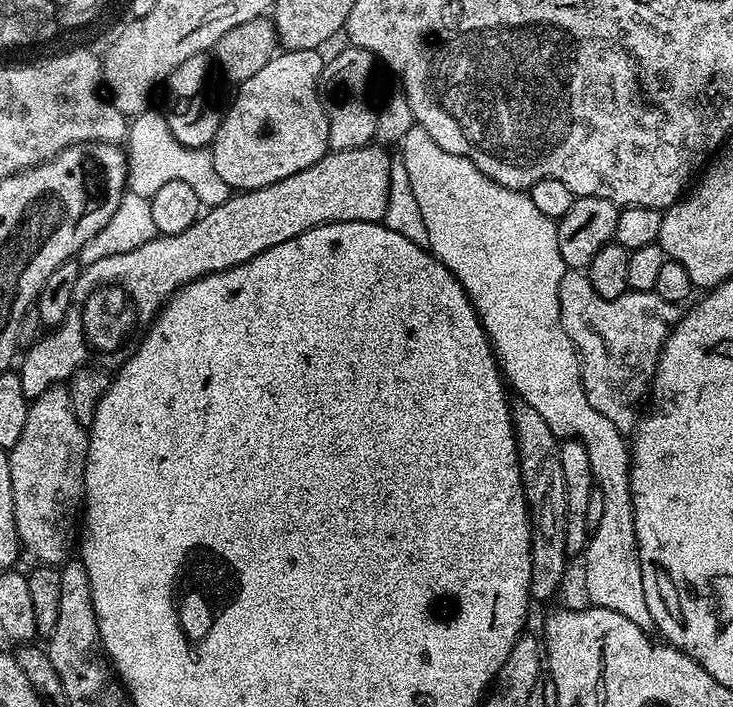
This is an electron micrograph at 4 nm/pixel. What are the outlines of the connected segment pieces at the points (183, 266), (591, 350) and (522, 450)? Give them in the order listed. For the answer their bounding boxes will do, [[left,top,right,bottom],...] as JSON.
[[18,147,392,398],[558,270,682,434],[510,402,570,601]]

